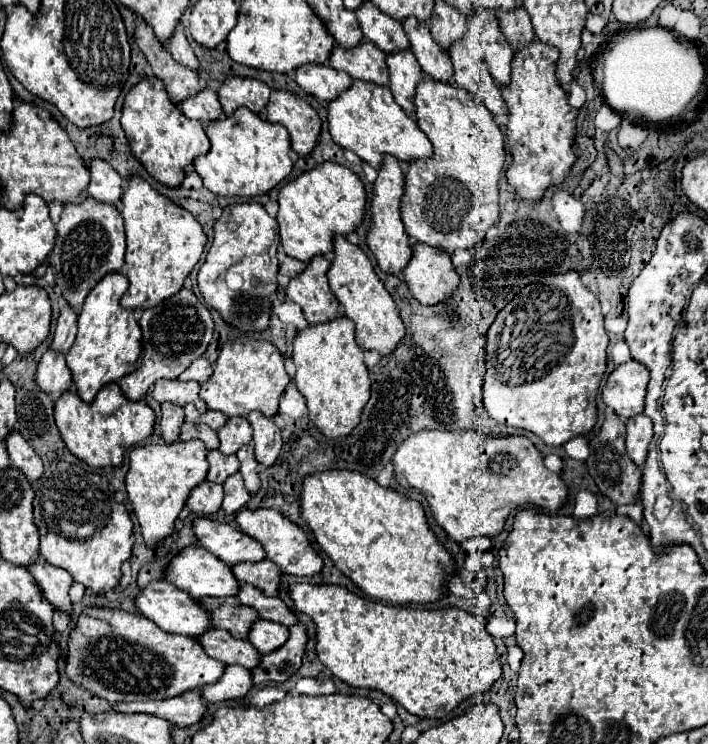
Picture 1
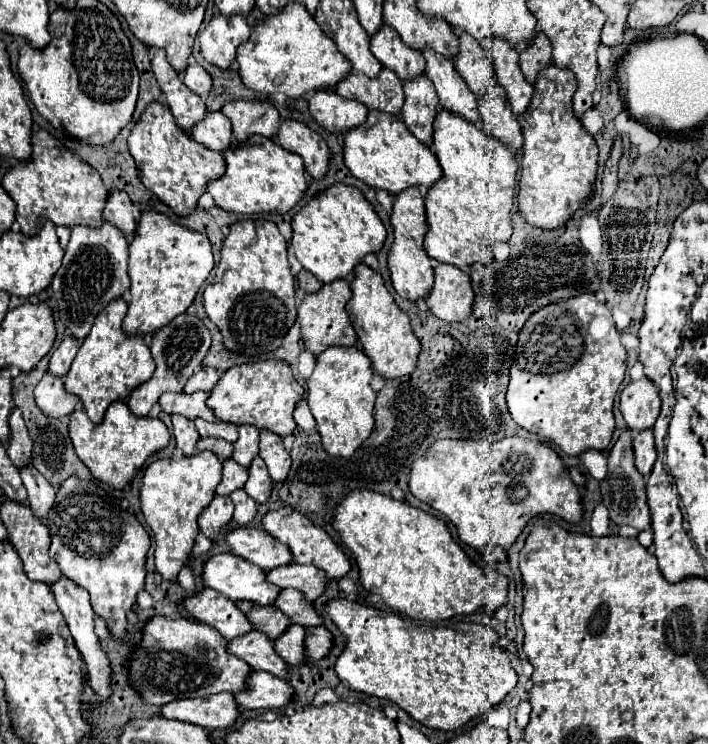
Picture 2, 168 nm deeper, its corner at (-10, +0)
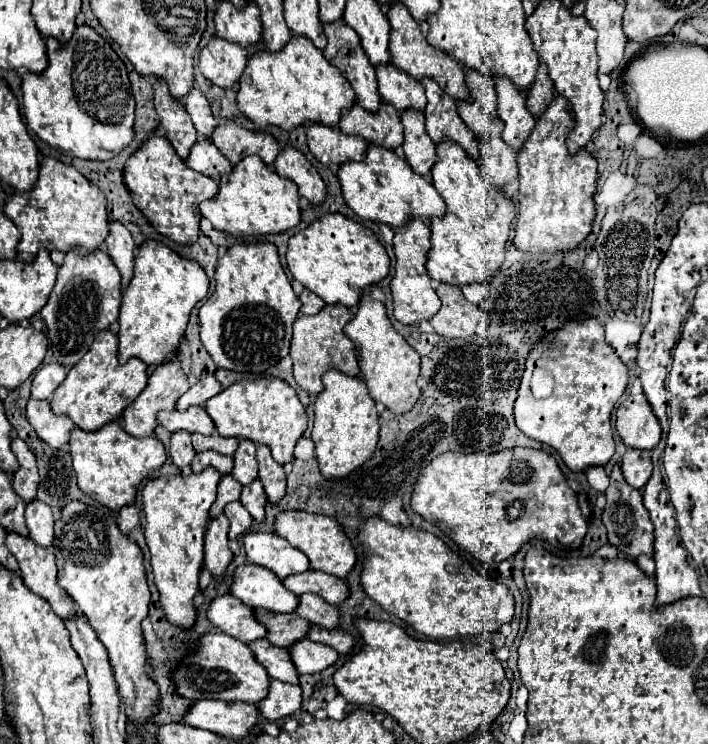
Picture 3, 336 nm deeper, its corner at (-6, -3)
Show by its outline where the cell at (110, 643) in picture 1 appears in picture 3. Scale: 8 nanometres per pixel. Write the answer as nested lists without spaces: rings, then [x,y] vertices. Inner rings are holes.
[[[207,632],[191,646],[185,658],[177,662],[177,666],[169,674],[175,690],[181,698],[201,700],[201,698],[217,698],[227,702],[251,702],[257,704],[267,694],[269,676],[265,668],[255,660],[249,646],[241,644],[233,636],[223,632]]]

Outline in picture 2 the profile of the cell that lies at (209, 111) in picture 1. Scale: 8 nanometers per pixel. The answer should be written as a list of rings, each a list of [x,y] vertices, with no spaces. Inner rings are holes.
[[[207,113],[207,117],[191,129],[191,137],[201,141],[203,147],[225,153],[233,145],[231,121],[223,113]]]

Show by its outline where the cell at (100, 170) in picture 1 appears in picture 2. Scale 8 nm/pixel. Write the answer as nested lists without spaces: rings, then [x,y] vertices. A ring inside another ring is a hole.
[[[113,191],[107,199],[105,211],[103,211],[103,219],[115,227],[119,227],[119,231],[123,231],[125,237],[131,237],[135,233],[135,211],[133,211],[133,203],[127,197],[125,191]]]

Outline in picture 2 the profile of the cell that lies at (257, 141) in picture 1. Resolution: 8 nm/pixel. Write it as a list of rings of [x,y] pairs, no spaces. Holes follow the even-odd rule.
[[[251,139],[249,143],[231,147],[225,151],[227,171],[221,179],[211,181],[207,193],[215,199],[215,205],[229,213],[257,215],[257,213],[287,213],[291,211],[307,189],[303,159],[285,151],[275,141]]]

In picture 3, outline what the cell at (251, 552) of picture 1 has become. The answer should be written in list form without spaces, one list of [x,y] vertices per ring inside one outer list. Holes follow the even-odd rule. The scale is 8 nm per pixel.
[[[247,532],[243,536],[243,544],[247,548],[247,560],[265,566],[277,578],[287,578],[291,574],[299,574],[309,570],[307,556],[287,544],[287,540],[269,532]]]

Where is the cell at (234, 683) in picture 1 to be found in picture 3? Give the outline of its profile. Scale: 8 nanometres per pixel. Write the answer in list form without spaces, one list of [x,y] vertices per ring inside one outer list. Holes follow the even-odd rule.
[[[271,680],[267,696],[257,704],[261,716],[267,720],[279,720],[291,716],[301,708],[301,688],[299,684],[285,684]]]

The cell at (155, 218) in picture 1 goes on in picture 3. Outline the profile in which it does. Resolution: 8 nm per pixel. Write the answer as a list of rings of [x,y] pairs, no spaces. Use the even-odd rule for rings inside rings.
[[[143,242],[135,252],[133,278],[123,290],[119,312],[119,364],[125,364],[131,356],[137,356],[147,366],[155,366],[171,356],[179,346],[193,306],[205,298],[207,290],[209,278],[199,262],[181,256],[165,242]]]

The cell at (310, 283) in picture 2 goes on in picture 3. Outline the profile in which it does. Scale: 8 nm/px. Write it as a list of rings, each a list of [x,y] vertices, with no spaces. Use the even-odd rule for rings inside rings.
[[[303,288],[299,300],[301,300],[301,314],[315,314],[325,306],[323,300],[317,294],[313,294],[311,290],[307,290],[307,288]]]

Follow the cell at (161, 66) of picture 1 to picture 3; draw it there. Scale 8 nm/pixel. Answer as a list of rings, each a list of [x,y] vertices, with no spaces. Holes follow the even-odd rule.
[[[155,78],[155,110],[159,114],[161,128],[165,130],[165,136],[171,140],[177,154],[185,160],[189,156],[191,146],[197,140],[195,124],[191,122],[191,116],[187,114],[185,106],[171,96],[167,82],[163,78]]]

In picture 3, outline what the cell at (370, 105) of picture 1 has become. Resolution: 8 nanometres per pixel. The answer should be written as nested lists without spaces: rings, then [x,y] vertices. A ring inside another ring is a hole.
[[[369,144],[363,160],[343,162],[337,176],[343,188],[345,202],[361,218],[385,222],[391,228],[399,228],[409,216],[425,220],[431,216],[443,216],[445,212],[445,200],[437,192],[435,184],[429,178],[413,172],[407,160],[401,158],[395,150],[383,148],[379,144]]]

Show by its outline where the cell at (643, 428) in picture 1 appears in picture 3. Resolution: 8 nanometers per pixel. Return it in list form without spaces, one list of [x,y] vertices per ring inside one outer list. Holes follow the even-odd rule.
[[[627,448],[623,460],[621,460],[621,470],[633,488],[643,488],[653,472],[651,464],[651,452],[649,450],[639,450],[639,448]]]

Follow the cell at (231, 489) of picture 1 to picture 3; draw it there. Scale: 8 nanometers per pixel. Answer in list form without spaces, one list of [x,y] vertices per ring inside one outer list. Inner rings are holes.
[[[235,500],[231,504],[225,506],[225,514],[229,516],[229,538],[231,540],[237,540],[241,534],[245,534],[249,530],[249,526],[253,524],[253,518],[251,514],[247,514],[247,508]]]

